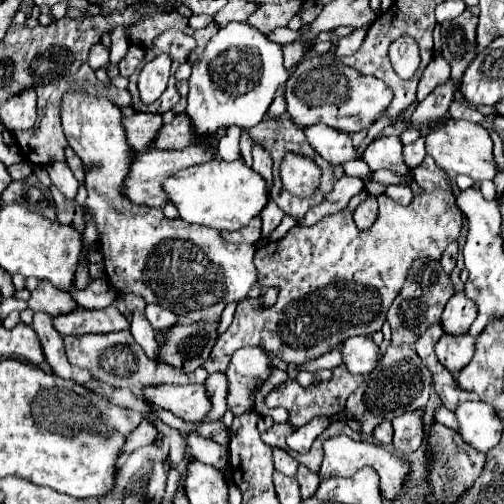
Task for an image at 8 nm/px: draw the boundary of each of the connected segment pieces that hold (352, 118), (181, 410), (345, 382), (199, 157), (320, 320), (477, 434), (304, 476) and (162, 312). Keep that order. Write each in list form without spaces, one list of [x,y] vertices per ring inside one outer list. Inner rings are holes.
[[[324,54],[322,58],[316,56],[312,60],[302,60],[298,66],[294,66],[290,70],[288,82],[284,84],[284,94],[288,102],[286,112],[300,126],[322,122],[348,134],[368,130],[382,116],[382,110],[390,106],[390,98],[394,96],[382,80],[374,76],[364,76],[328,54]]]
[[[188,384],[188,386],[156,386],[144,390],[146,400],[150,400],[154,406],[164,408],[180,416],[182,420],[198,422],[206,418],[212,410],[212,400],[206,390],[206,384]]]
[[[338,366],[332,370],[332,378],[328,382],[318,382],[318,384],[312,384],[312,386],[300,386],[296,380],[286,380],[282,386],[278,386],[278,390],[270,390],[266,394],[266,406],[270,408],[276,408],[276,406],[284,406],[290,410],[290,424],[300,428],[304,426],[308,420],[312,420],[314,416],[332,416],[332,414],[338,414],[344,410],[346,406],[346,398],[360,386],[364,378],[362,376],[354,376],[346,370],[346,366]]]
[[[190,146],[186,150],[146,150],[138,154],[138,160],[132,164],[130,168],[130,176],[126,180],[126,196],[136,202],[136,204],[146,204],[146,206],[160,206],[164,208],[168,198],[164,192],[162,182],[170,176],[174,176],[176,172],[194,166],[194,164],[202,164],[208,160],[216,158],[216,148],[204,148],[204,146]]]
[[[426,156],[424,162],[418,166],[416,176],[418,176],[422,194],[416,194],[410,206],[398,206],[394,200],[380,194],[378,196],[378,206],[380,206],[378,220],[368,230],[358,230],[352,220],[354,208],[370,196],[366,194],[366,190],[362,190],[350,200],[350,206],[346,206],[346,210],[326,216],[314,226],[294,226],[288,230],[288,234],[282,240],[262,244],[254,256],[254,264],[258,266],[258,282],[262,286],[260,298],[240,302],[230,328],[216,340],[210,358],[204,362],[204,368],[208,370],[208,374],[226,370],[232,354],[244,346],[270,350],[276,356],[280,356],[284,362],[302,366],[308,360],[334,350],[334,346],[338,346],[350,336],[358,336],[358,334],[372,336],[374,332],[378,332],[382,324],[386,322],[386,312],[390,304],[400,294],[406,282],[406,274],[412,262],[422,256],[434,256],[434,260],[440,260],[446,246],[458,240],[462,224],[464,224],[462,210],[458,210],[448,174],[442,172],[430,156]],[[266,288],[278,288],[278,300],[272,306],[262,306],[262,296]]]
[[[462,402],[454,414],[458,420],[458,434],[468,446],[486,454],[500,442],[502,422],[490,404]]]
[[[304,466],[298,468],[298,476],[296,476],[296,480],[298,480],[298,484],[300,484],[300,494],[302,494],[304,500],[310,498],[310,496],[314,496],[316,490],[318,490],[318,486],[320,486],[320,478],[318,478],[318,474],[306,470]]]
[[[148,304],[146,310],[144,310],[144,314],[146,314],[148,322],[154,326],[156,332],[170,328],[178,320],[178,316],[174,312],[170,312],[170,310],[166,310],[166,308],[158,306],[158,304]]]

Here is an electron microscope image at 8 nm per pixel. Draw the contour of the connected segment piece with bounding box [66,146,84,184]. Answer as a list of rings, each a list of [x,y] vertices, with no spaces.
[[[70,146],[66,148],[66,164],[70,166],[70,170],[72,170],[72,174],[76,176],[76,180],[78,180],[80,184],[84,184],[84,164],[82,164],[82,160],[74,154],[74,150],[70,150]]]

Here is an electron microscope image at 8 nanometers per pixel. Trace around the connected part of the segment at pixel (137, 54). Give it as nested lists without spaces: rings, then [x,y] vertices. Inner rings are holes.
[[[128,48],[128,54],[120,60],[118,68],[120,68],[120,76],[128,78],[140,64],[144,62],[144,48]]]

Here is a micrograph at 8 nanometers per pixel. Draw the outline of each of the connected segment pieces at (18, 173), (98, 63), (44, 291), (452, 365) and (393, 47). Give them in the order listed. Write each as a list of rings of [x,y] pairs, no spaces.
[[[18,162],[18,164],[8,166],[8,172],[14,180],[22,180],[22,178],[28,178],[32,174],[32,166],[30,166],[30,162]]]
[[[98,42],[98,44],[94,44],[92,48],[90,48],[90,66],[94,68],[94,70],[100,70],[100,68],[106,68],[108,64],[110,64],[110,52],[108,52],[108,48],[102,44],[102,42]]]
[[[42,280],[42,284],[38,286],[38,290],[32,292],[32,296],[28,300],[28,306],[34,312],[42,310],[42,312],[48,312],[52,316],[68,314],[70,310],[78,308],[76,300],[68,292],[54,290],[54,286],[50,286],[50,282],[46,282],[46,280]]]
[[[444,334],[436,344],[436,356],[440,358],[446,370],[458,376],[458,370],[462,370],[462,366],[466,366],[474,356],[474,344],[476,344],[476,338],[472,338],[470,334],[464,334],[464,336]]]
[[[401,36],[390,44],[390,62],[396,74],[402,79],[410,79],[419,67],[419,49],[416,41],[409,36]]]

